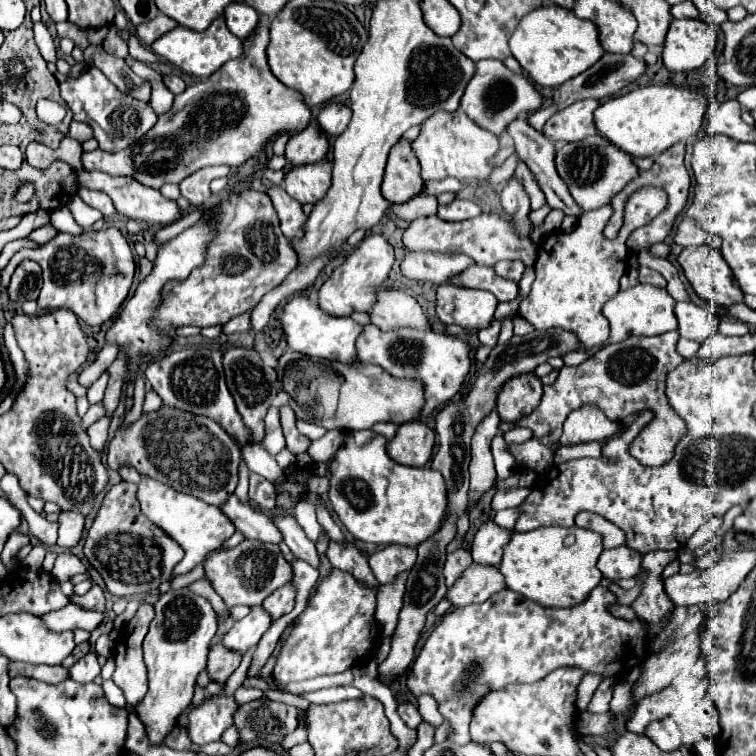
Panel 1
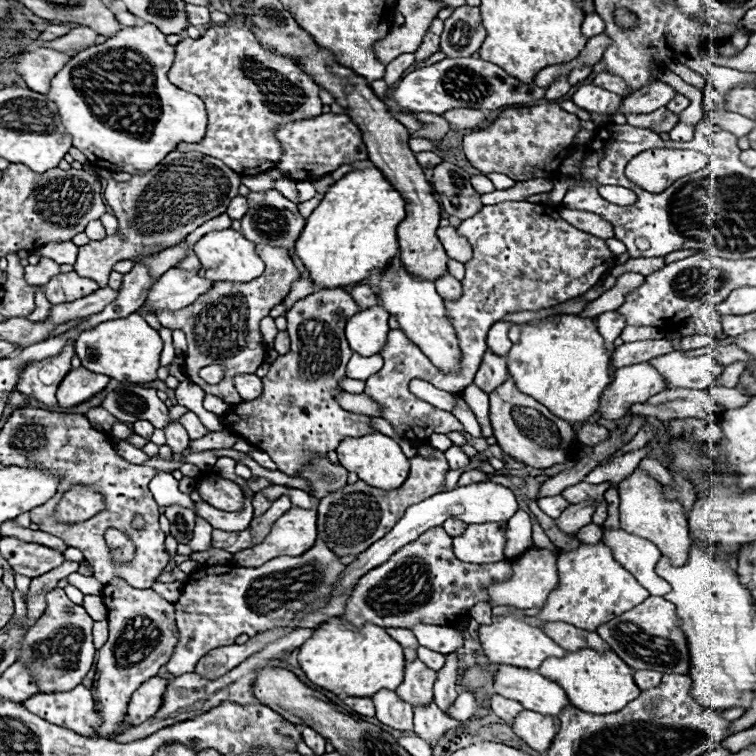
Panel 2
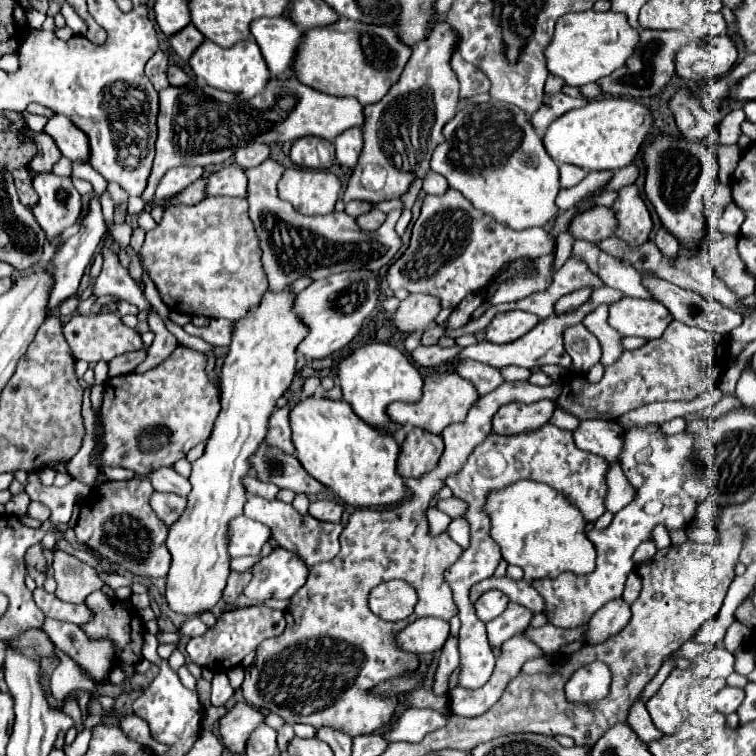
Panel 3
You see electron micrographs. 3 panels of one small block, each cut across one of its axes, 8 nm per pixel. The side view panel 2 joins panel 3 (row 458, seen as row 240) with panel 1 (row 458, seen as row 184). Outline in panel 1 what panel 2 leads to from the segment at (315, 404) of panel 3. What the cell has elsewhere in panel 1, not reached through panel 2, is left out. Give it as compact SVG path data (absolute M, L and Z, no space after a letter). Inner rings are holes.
M374 430L350 432L330 462L328 500L356 540L416 546L432 536L444 518L446 492L442 474L394 462L386 452L386 442Z

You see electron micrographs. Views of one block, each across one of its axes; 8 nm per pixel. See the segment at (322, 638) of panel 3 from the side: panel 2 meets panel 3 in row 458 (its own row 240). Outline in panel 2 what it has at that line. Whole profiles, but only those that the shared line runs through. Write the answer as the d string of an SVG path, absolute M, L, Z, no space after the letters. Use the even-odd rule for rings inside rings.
M452 226L438 228L436 234L438 234L438 238L442 240L442 244L444 244L446 252L448 252L448 258L458 260L458 262L466 262L466 260L470 260L470 256L472 256L472 248L470 248L470 244L466 242L464 236L456 234L456 228L452 228Z

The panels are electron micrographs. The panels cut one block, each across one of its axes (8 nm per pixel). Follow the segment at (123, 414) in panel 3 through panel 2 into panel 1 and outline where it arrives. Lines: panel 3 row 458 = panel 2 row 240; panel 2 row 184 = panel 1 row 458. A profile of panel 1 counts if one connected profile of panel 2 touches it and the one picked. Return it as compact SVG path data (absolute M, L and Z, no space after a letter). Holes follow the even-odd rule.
M162 406L142 414L130 426L120 426L108 442L108 468L120 470L124 464L142 476L218 506L238 486L240 450L214 420Z

